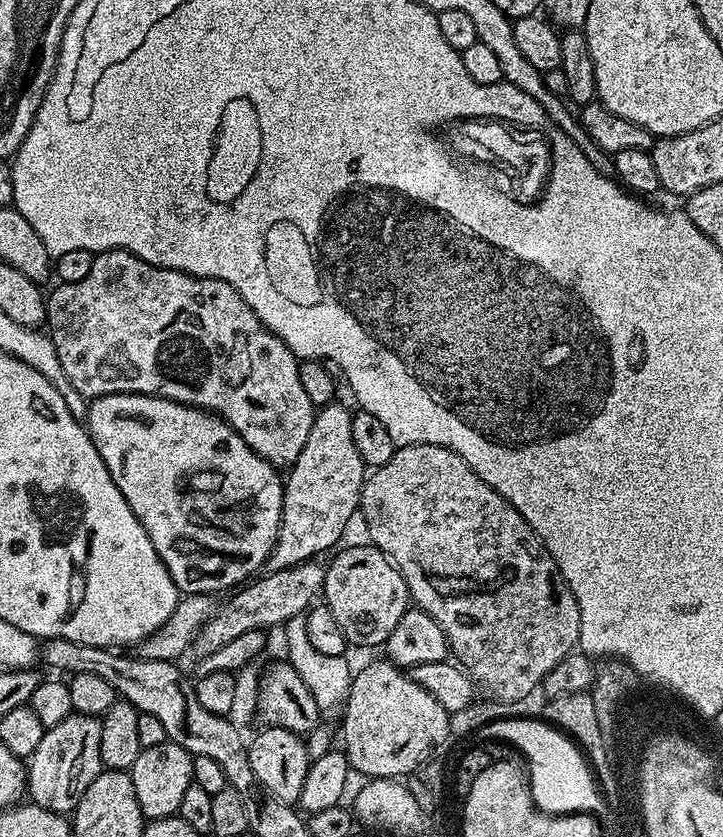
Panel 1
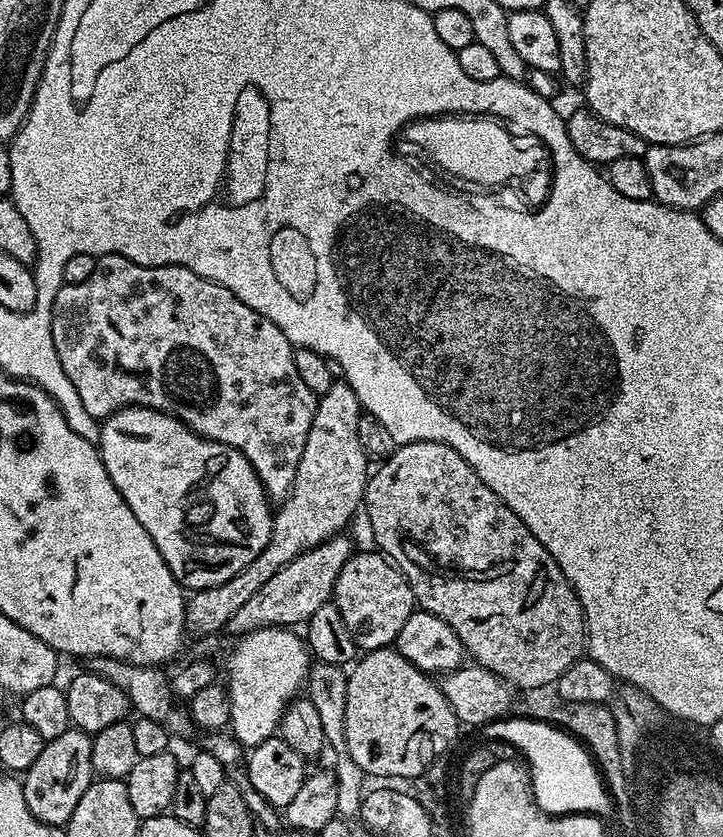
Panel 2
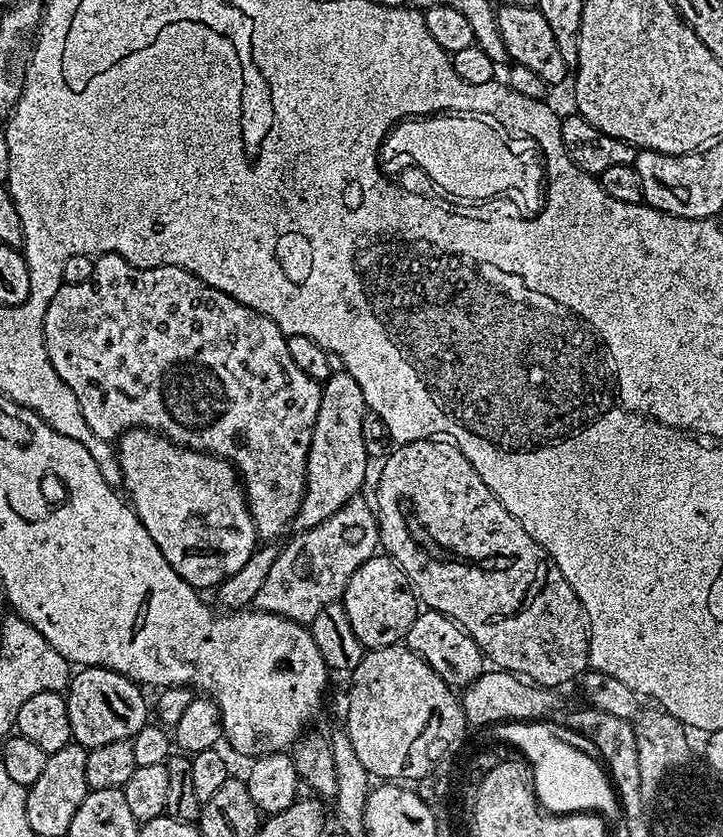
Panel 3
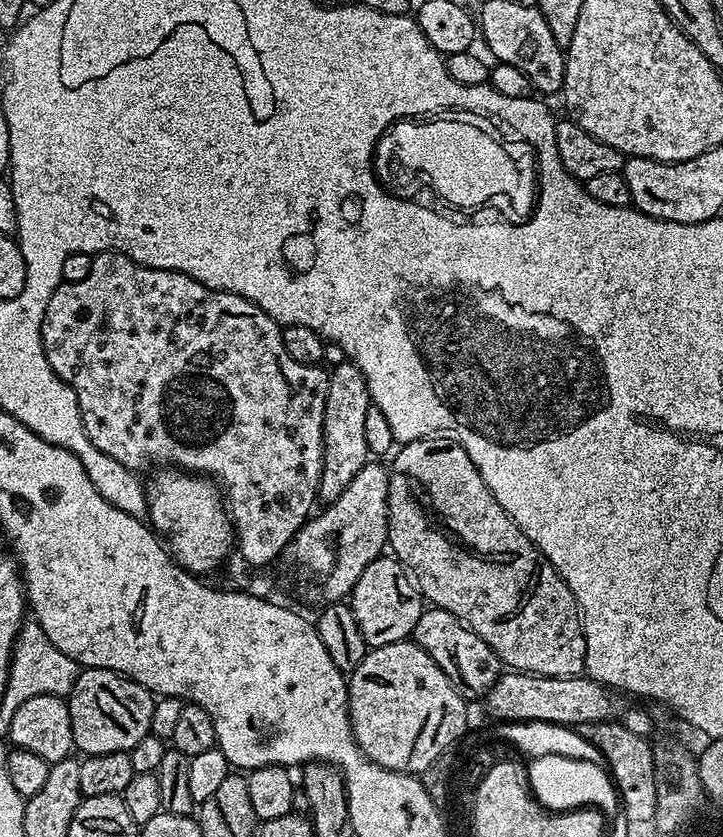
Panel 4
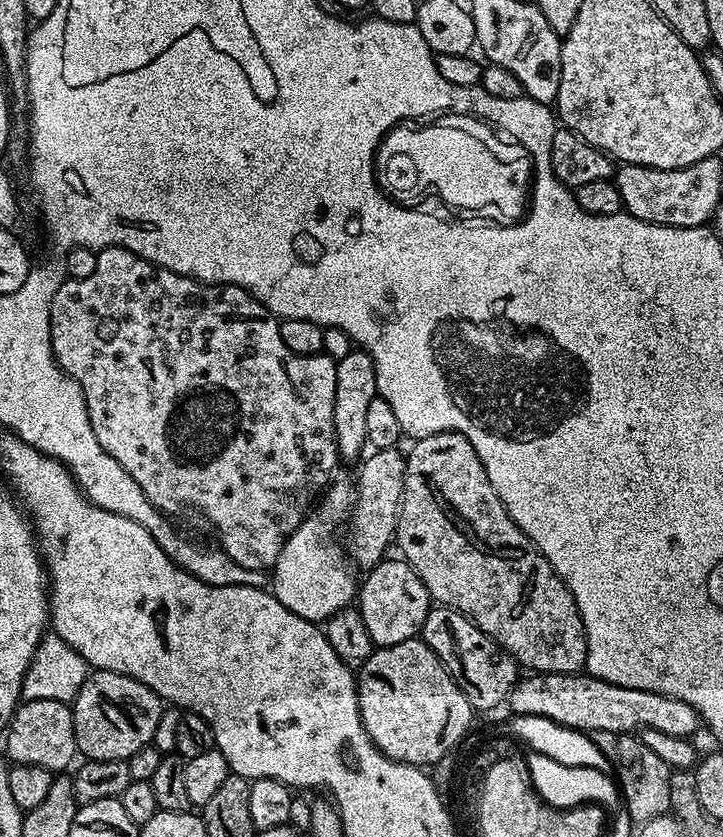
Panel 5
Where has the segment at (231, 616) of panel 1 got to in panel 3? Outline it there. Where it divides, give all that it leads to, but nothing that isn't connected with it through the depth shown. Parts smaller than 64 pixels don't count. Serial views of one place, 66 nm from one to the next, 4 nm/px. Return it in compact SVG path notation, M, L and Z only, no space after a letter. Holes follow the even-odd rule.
M354 497L342 510L335 512L326 522L313 528L297 531L296 537L283 549L276 553L274 566L270 566L270 574L266 574L266 582L262 582L254 601L257 612L278 614L287 620L293 620L305 626L311 625L314 614L326 606L337 603L343 597L350 578L354 578L354 570L362 566L371 556L377 555L380 548L380 528L376 524L376 514L371 503L364 501L365 497Z

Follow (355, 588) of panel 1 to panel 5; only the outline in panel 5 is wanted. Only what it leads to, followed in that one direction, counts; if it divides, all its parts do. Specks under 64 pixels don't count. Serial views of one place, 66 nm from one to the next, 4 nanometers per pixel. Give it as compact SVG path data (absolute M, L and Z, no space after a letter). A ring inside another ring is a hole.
M385 558L380 563L367 569L365 578L358 588L358 607L362 614L362 622L366 622L366 630L370 630L370 638L376 648L394 646L398 642L406 642L419 637L420 628L426 622L426 614L430 607L430 597L422 578L410 567L403 558Z

